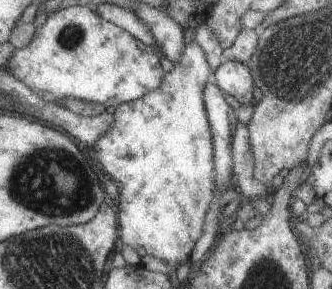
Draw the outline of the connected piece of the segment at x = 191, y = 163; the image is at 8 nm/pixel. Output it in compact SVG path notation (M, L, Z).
M194 38L183 46L180 61L173 64L155 90L116 107L111 128L89 147L95 150L97 162L107 176L118 185L119 245L145 248L147 255L177 270L190 260L193 247L203 236L206 215L216 190L213 137L204 105L205 85L213 83L215 77L205 52Z

